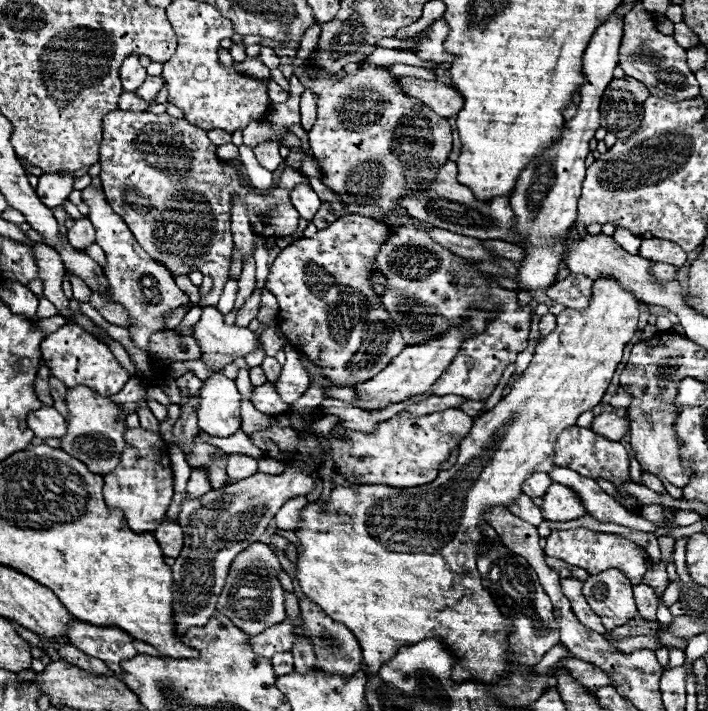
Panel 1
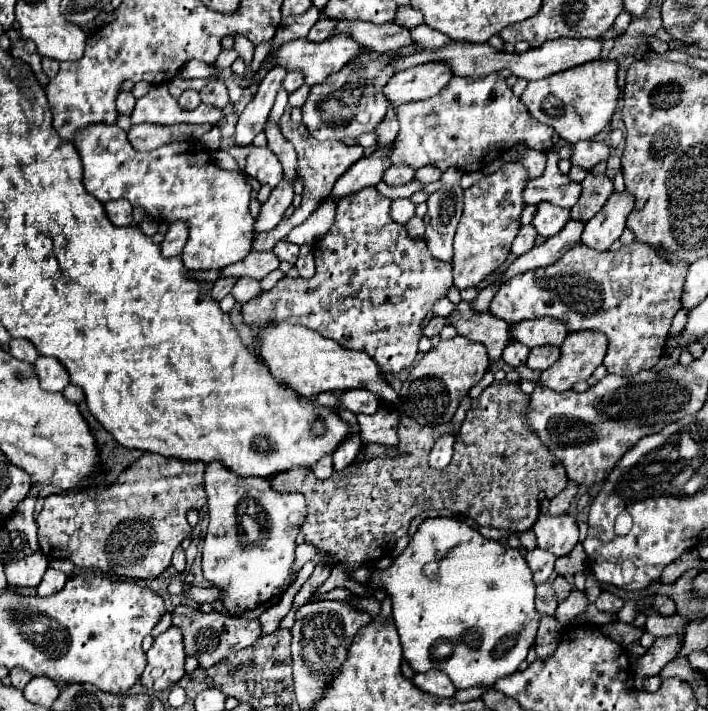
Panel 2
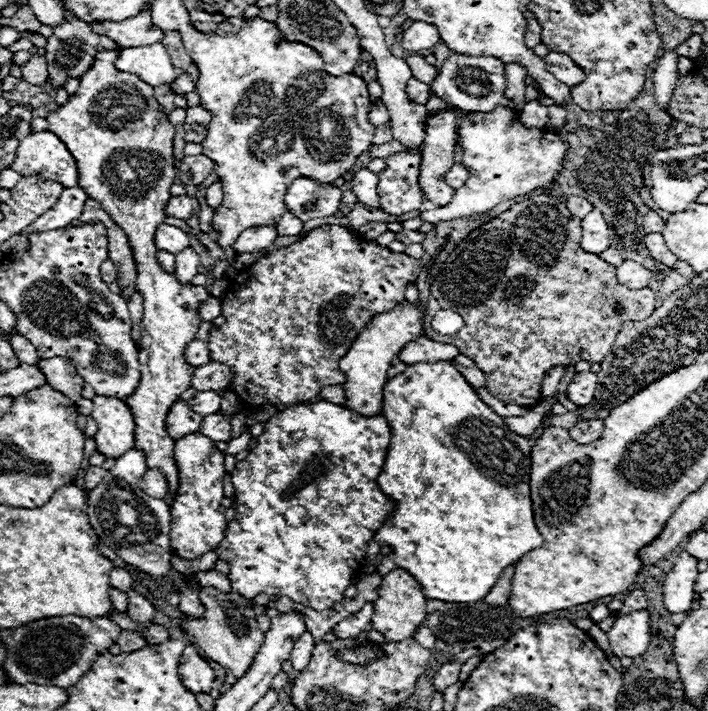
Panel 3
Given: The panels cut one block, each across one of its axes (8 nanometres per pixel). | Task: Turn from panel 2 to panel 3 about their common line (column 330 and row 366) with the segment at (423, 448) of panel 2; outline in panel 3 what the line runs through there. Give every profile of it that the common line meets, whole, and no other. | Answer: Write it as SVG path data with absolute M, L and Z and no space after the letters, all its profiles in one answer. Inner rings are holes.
M534 196L534 198L528 198L520 204L514 204L512 208L508 208L506 212L502 212L500 216L496 216L494 220L482 224L482 228L470 232L470 236L466 236L466 240L462 240L454 252L450 252L450 256L446 258L446 262L442 264L438 276L434 278L432 286L430 286L430 298L428 298L428 306L426 306L426 320L430 322L434 318L434 314L438 310L452 310L452 312L458 312L462 318L464 318L464 326L460 328L458 334L454 336L444 336L444 334L434 334L432 326L426 324L424 328L424 336L430 338L430 340L436 340L436 342L450 342L456 346L456 338L462 340L464 348L460 348L460 354L468 356L470 360L476 362L476 366L484 372L486 376L486 386L488 392L506 402L506 404L514 404L514 406L526 406L526 408L534 408L538 402L540 402L540 386L542 386L542 380L544 376L548 374L550 368L554 366L570 366L574 362L580 362L580 360L586 360L586 362L602 362L610 350L612 350L612 344L616 340L616 334L620 332L622 324L632 320L632 322L642 322L646 320L648 316L652 316L652 312L656 310L656 298L654 298L654 292L650 288L642 288L642 290L628 290L626 286L620 286L618 280L616 280L616 268L612 264L606 264L606 260L602 260L600 256L594 256L594 254L586 254L582 252L580 248L580 238L582 238L582 224L580 224L580 218L572 216L570 210L566 208L564 200L562 198L556 198L556 196ZM616 302L622 302L624 304L624 314L618 316L614 312L614 304Z

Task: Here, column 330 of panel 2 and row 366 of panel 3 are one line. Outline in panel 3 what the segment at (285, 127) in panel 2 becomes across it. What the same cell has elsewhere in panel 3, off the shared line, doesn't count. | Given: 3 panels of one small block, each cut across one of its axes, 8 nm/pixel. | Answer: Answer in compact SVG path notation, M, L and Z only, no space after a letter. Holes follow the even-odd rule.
M98 52L98 60L94 60L94 68L90 72L82 74L80 88L74 96L68 98L64 106L58 106L54 112L46 116L50 124L50 132L54 132L70 150L78 164L78 186L86 192L88 198L102 204L102 208L110 214L110 218L124 230L124 234L130 240L130 248L134 252L136 262L136 290L142 294L144 302L144 318L142 318L142 338L140 338L140 362L142 362L142 380L138 384L138 390L126 400L126 404L132 410L136 430L134 440L136 448L144 452L148 468L158 468L170 480L170 496L166 496L166 502L170 504L176 488L178 488L178 468L174 462L174 440L166 432L166 414L170 406L178 400L178 394L190 388L190 376L192 370L184 362L184 348L188 342L196 338L198 326L202 322L200 318L200 304L208 300L208 292L204 286L190 286L182 288L178 280L174 280L172 274L166 274L160 270L156 262L156 246L154 246L154 232L164 222L164 206L170 200L170 188L176 178L176 160L172 154L172 138L174 138L174 126L168 122L166 114L162 112L162 106L158 104L154 96L154 88L146 82L142 82L134 74L126 74L114 68L118 52Z

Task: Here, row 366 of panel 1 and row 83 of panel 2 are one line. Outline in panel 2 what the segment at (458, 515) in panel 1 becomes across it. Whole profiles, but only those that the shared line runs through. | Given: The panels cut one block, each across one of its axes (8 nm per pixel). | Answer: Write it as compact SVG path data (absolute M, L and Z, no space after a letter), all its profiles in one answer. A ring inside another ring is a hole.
M614 60L586 62L566 72L558 72L542 80L528 82L520 100L538 122L552 126L560 134L560 138L566 140L568 144L590 140L610 124L610 118L616 110L618 104L616 72L618 62Z

